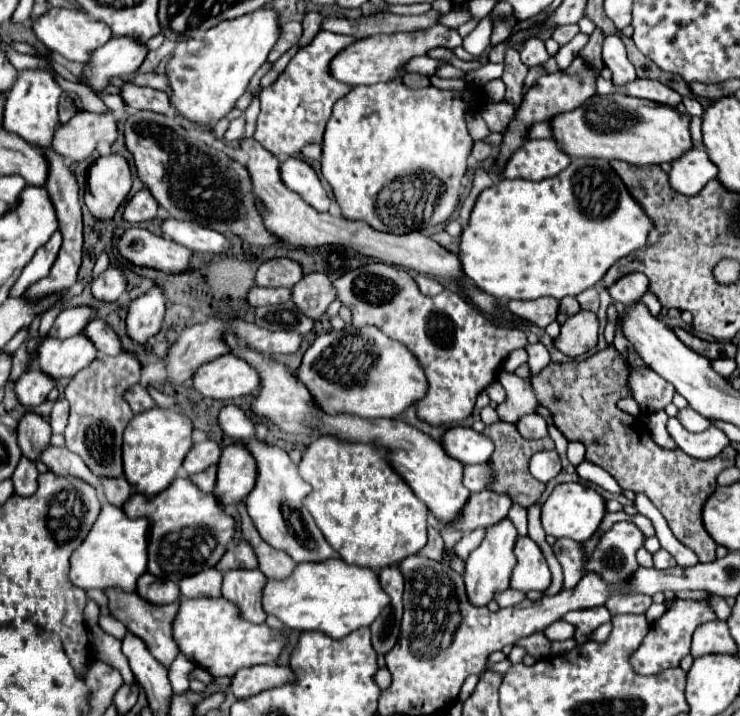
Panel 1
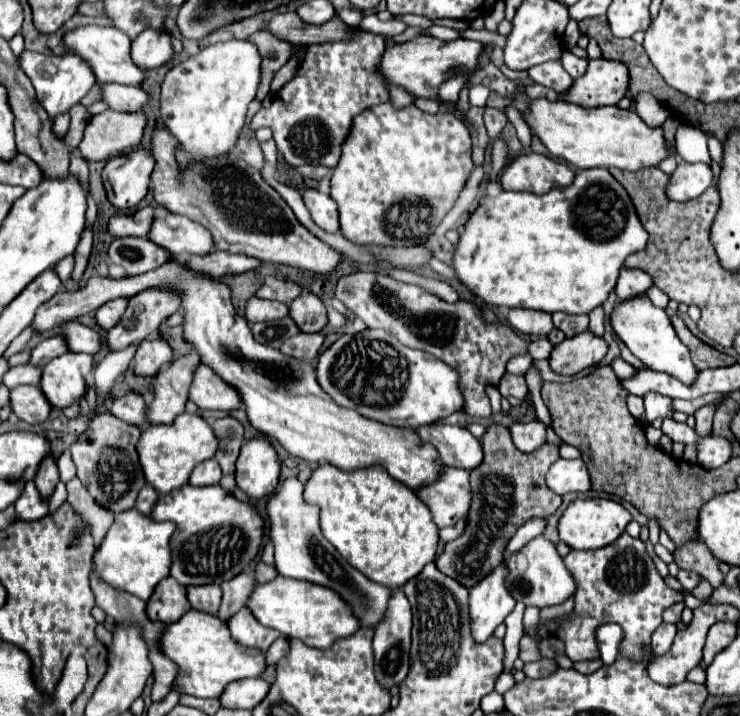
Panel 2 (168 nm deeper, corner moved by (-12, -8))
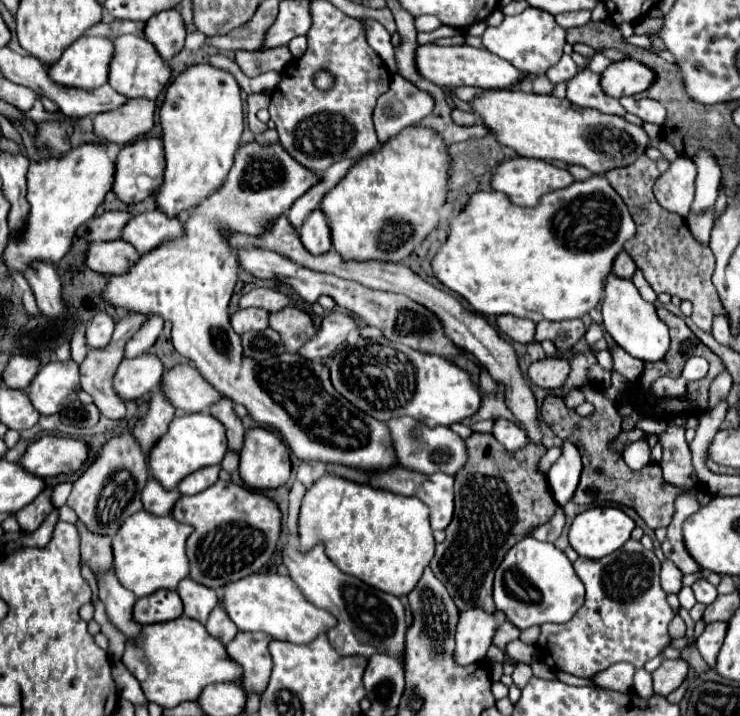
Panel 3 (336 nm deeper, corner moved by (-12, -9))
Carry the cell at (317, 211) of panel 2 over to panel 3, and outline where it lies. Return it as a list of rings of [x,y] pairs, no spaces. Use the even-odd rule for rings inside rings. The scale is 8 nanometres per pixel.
[[[320,209],[312,211],[312,215],[304,221],[300,229],[300,239],[302,245],[312,253],[312,255],[322,255],[332,249],[330,243],[330,227],[326,223],[326,217]]]

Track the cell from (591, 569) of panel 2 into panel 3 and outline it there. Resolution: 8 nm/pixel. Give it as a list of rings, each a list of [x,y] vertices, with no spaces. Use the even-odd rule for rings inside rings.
[[[630,539],[602,559],[578,557],[574,571],[586,587],[586,601],[568,623],[546,623],[540,627],[536,641],[538,661],[554,671],[594,677],[620,661],[644,667],[646,661],[654,659],[670,643],[668,623],[674,619],[674,611],[660,587],[660,561],[654,551]]]

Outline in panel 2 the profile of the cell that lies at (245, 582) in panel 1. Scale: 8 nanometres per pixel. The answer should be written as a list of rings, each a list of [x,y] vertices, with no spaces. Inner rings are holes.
[[[242,606],[232,616],[232,622],[228,622],[228,628],[236,642],[240,642],[244,646],[254,646],[260,650],[268,650],[270,644],[280,636],[278,630],[260,626],[260,622],[256,622],[256,618],[252,618],[252,612],[248,610],[248,606]]]

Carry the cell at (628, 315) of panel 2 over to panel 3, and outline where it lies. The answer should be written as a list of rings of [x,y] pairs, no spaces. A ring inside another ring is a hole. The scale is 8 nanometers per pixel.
[[[614,273],[608,275],[604,283],[604,299],[602,299],[602,315],[604,329],[612,335],[612,339],[630,355],[642,361],[660,361],[670,347],[668,327],[658,319],[656,307],[646,303],[634,283],[630,279],[616,279]]]

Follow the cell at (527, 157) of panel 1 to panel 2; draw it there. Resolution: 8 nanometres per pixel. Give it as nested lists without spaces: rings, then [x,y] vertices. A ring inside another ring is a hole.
[[[520,154],[516,156],[500,176],[504,190],[526,190],[544,194],[558,186],[572,184],[576,172],[562,162],[556,162],[544,154]]]

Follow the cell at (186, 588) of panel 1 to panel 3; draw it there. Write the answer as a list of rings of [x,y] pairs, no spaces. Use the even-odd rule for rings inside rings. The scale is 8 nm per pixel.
[[[182,579],[176,593],[184,603],[184,615],[200,623],[206,623],[210,611],[218,605],[216,593],[192,579]]]

